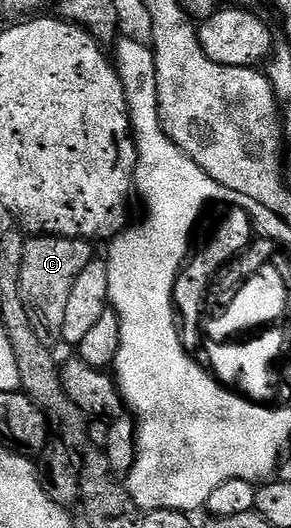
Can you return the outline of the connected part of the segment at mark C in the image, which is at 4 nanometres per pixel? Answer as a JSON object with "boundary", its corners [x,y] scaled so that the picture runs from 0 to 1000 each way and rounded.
{"boundary":[[[117,445],[89,458],[79,506],[69,513],[69,559],[124,634],[158,655],[203,652],[234,559],[247,559],[247,536],[261,536],[275,513],[289,513],[289,506],[302,506],[316,492],[309,472],[313,458],[247,449]]]}

